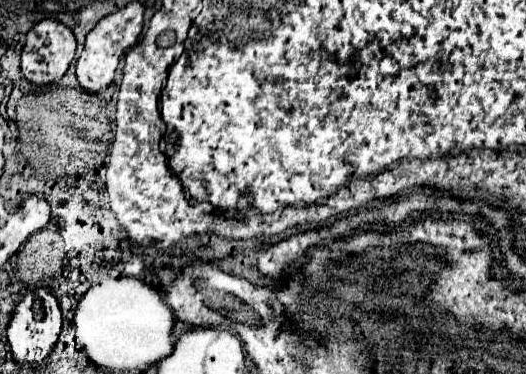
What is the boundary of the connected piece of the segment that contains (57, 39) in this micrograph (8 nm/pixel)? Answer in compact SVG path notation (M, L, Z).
M43 19L27 33L27 41L21 51L21 73L35 85L49 85L59 81L75 57L75 47L77 41L69 27L53 19Z

